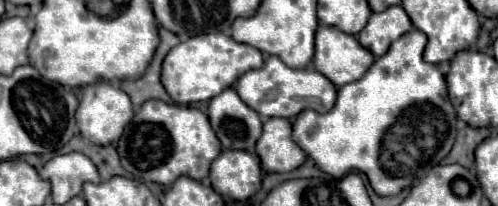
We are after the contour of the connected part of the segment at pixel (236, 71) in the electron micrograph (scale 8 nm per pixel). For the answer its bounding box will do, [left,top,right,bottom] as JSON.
[162,32,264,104]

